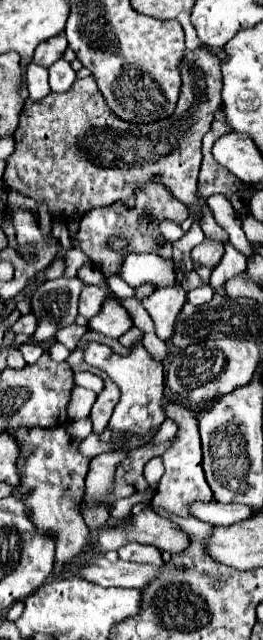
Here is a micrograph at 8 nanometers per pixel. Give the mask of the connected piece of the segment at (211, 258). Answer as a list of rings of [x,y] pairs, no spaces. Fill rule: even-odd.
[[[203,240],[199,246],[193,248],[191,252],[191,258],[193,262],[199,262],[199,264],[205,264],[209,268],[215,268],[221,258],[225,254],[225,248],[221,242],[215,242],[215,240]]]

